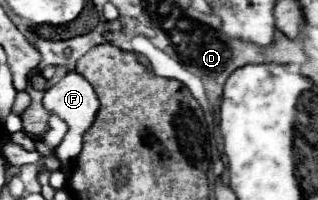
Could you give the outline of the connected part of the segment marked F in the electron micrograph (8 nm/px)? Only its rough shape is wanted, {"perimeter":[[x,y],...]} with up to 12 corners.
{"perimeter":[[68,73],[45,90],[43,105],[68,123],[66,165],[96,121],[94,87]]}

